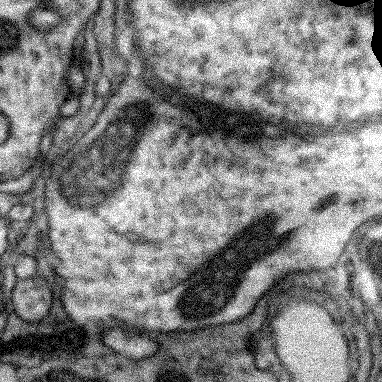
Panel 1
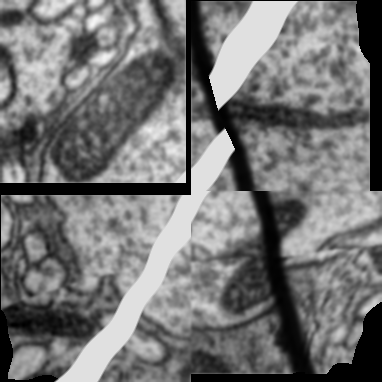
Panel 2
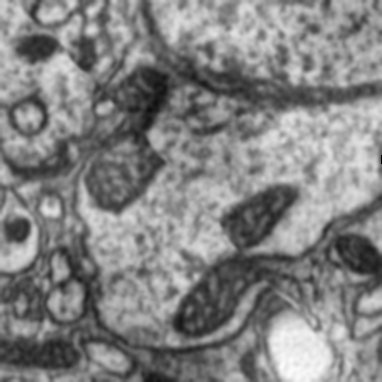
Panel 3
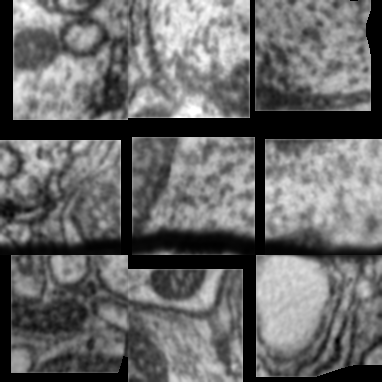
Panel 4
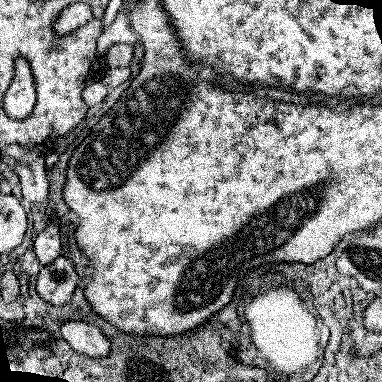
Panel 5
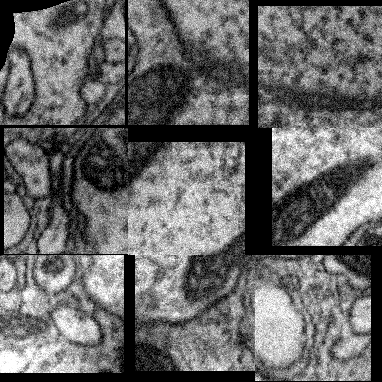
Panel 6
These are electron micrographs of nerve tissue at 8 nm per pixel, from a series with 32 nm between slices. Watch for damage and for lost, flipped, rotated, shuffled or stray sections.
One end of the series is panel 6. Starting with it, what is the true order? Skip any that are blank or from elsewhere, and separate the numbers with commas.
6, 5, 2, 3, 4, 1

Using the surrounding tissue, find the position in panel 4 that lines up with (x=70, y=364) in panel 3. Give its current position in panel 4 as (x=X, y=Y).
(x=75, y=322)

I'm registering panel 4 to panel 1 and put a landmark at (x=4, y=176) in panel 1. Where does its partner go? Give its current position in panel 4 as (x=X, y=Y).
(x=18, y=207)

